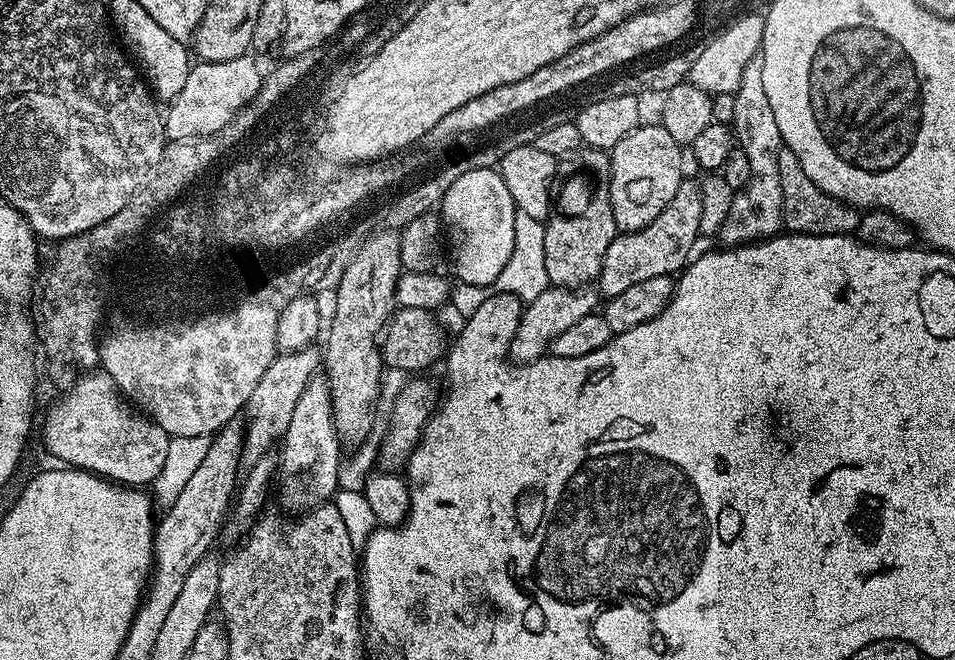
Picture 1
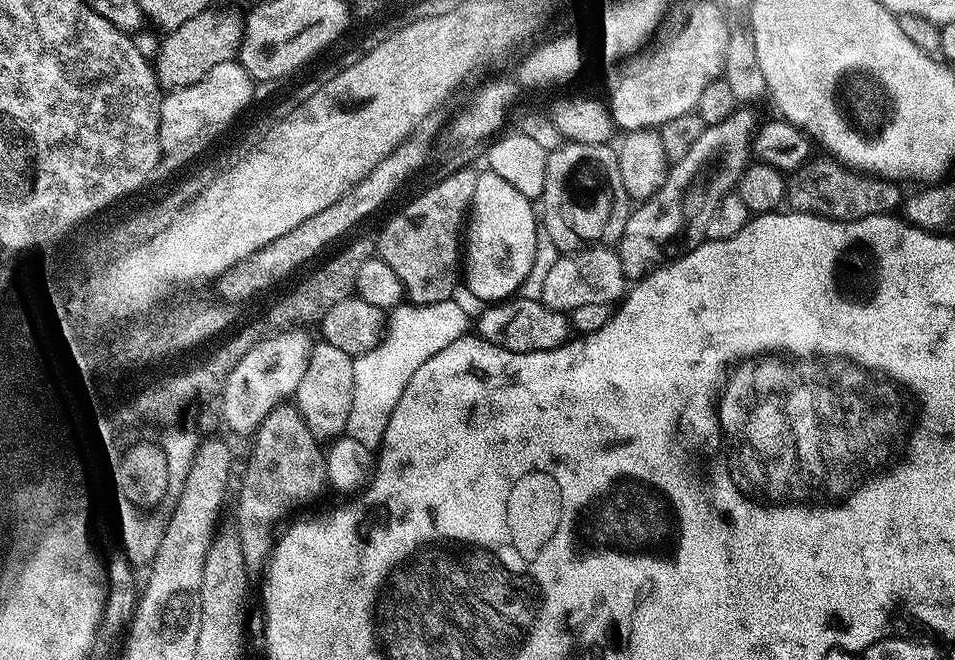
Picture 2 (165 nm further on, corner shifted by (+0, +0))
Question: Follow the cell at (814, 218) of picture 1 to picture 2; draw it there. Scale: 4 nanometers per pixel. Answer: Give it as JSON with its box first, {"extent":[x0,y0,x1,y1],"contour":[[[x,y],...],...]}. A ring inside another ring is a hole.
{"extent":[786,158,901,220],"contour":[[[832,158],[823,159],[813,159],[787,181],[786,200],[795,211],[826,216],[829,220],[861,220],[892,214],[901,207],[899,183],[861,174]]]}

